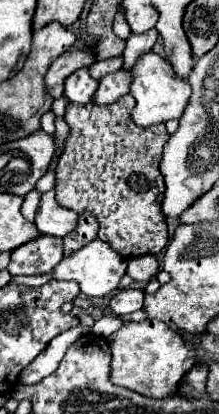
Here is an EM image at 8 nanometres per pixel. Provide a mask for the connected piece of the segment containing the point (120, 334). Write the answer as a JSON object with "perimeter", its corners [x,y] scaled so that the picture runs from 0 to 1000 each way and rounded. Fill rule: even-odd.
{"perimeter":[[[671,768],[653,778],[571,778],[498,812],[498,836],[516,850],[507,923],[699,961],[799,952],[826,913],[890,884],[890,850],[836,831],[836,816],[808,802],[781,802],[763,783],[735,783],[735,773]]]}

